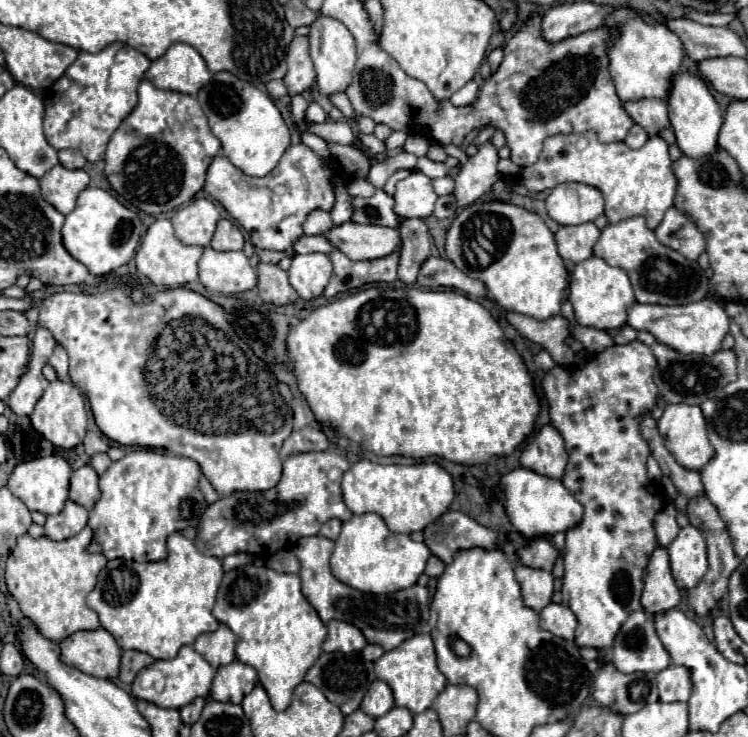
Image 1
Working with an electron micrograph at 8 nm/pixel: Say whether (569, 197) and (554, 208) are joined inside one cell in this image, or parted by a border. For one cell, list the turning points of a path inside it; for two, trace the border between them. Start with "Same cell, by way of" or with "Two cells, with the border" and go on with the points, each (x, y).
Same cell, by way of (563, 206)

